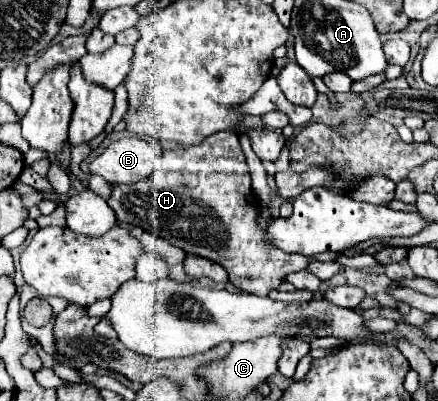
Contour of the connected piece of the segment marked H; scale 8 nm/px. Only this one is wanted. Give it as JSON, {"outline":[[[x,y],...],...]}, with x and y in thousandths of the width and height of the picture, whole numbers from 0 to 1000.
{"outline":[[[507,327],[489,332],[484,342],[470,342],[457,362],[443,367],[397,367],[370,382],[370,401],[361,421],[311,456],[297,461],[265,461],[247,511],[260,521],[265,546],[306,566],[324,566],[329,576],[379,596],[384,606],[420,621],[434,636],[470,641],[498,661],[507,661],[521,676],[525,706],[543,726],[562,726],[575,736],[607,741],[621,721],[635,721],[635,711],[653,696],[653,686],[699,671],[699,661],[712,646],[699,646],[694,636],[658,636],[639,631],[639,621],[612,621],[598,601],[603,576],[584,561],[589,511],[575,486],[571,461],[571,431],[562,411],[562,392],[553,382],[543,337],[534,327]]]}

